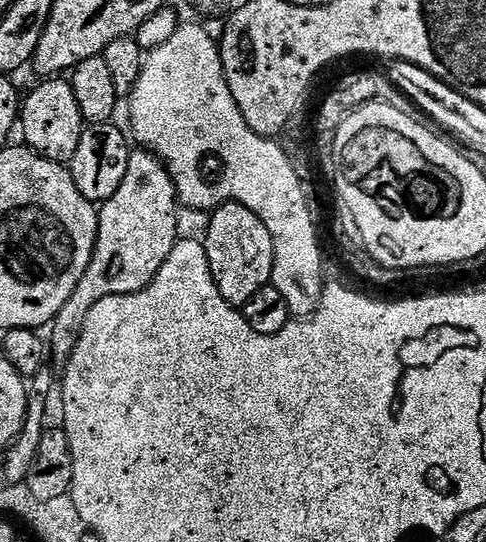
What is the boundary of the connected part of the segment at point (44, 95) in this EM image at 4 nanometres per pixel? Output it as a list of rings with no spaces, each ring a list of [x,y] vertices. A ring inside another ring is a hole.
[[[51,77],[40,83],[43,84],[33,88],[21,103],[22,142],[41,157],[49,157],[64,165],[70,164],[72,157],[77,153],[77,145],[85,128],[77,97],[66,78]]]

